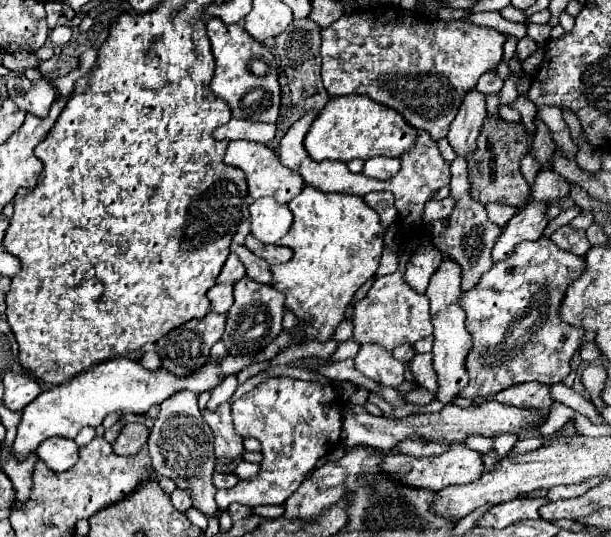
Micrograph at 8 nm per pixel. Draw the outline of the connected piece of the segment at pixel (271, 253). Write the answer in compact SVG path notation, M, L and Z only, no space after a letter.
M246 236L246 248L250 252L254 252L256 256L264 258L268 264L280 264L280 262L288 262L292 258L292 250L284 248L284 246L274 246L274 244L258 244L258 240L254 240L254 236Z

